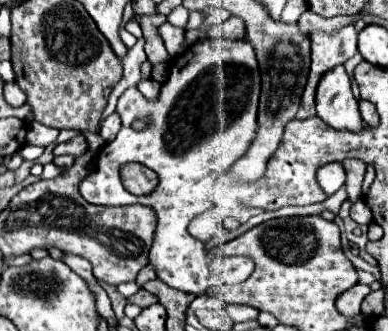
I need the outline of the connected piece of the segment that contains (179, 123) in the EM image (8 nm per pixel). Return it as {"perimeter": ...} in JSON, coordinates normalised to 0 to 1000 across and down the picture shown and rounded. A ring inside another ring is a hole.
{"perimeter":[[[590,51],[570,76],[570,94],[580,118],[534,112],[482,148],[472,88],[446,82],[441,69],[420,69],[410,82],[430,160],[451,172],[436,196],[436,239],[415,257],[415,281],[399,305],[374,299],[353,263],[327,269],[307,293],[307,347],[291,341],[260,372],[255,408],[276,438],[255,456],[250,511],[240,511],[235,529],[209,553],[214,601],[240,619],[281,625],[363,613],[394,625],[405,650],[405,692],[384,764],[389,801],[399,801],[405,837],[420,855],[497,891],[523,891],[528,873],[549,861],[626,855],[652,825],[657,795],[642,776],[544,782],[534,770],[534,746],[477,704],[487,668],[539,637],[564,668],[554,698],[554,710],[564,710],[570,698],[606,698],[621,677],[675,640],[673,631],[626,619],[616,604],[621,562],[652,547],[616,547],[590,535],[595,498],[626,474],[626,462],[637,462],[662,402],[673,227],[657,154],[647,130],[631,124],[626,57]],[[358,353],[379,353],[389,384],[369,396],[338,390],[338,372]],[[332,486],[353,486],[410,529],[410,559],[389,589],[348,595],[317,565],[307,517]]]}

